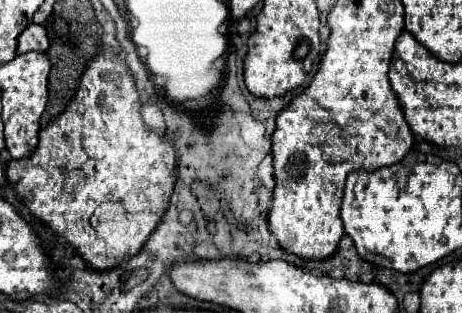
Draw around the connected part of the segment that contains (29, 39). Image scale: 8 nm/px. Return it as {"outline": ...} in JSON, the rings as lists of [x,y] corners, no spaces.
{"outline":[[[31,23],[21,35],[19,35],[19,47],[17,53],[27,53],[27,51],[47,51],[49,49],[49,37],[43,25]]]}

